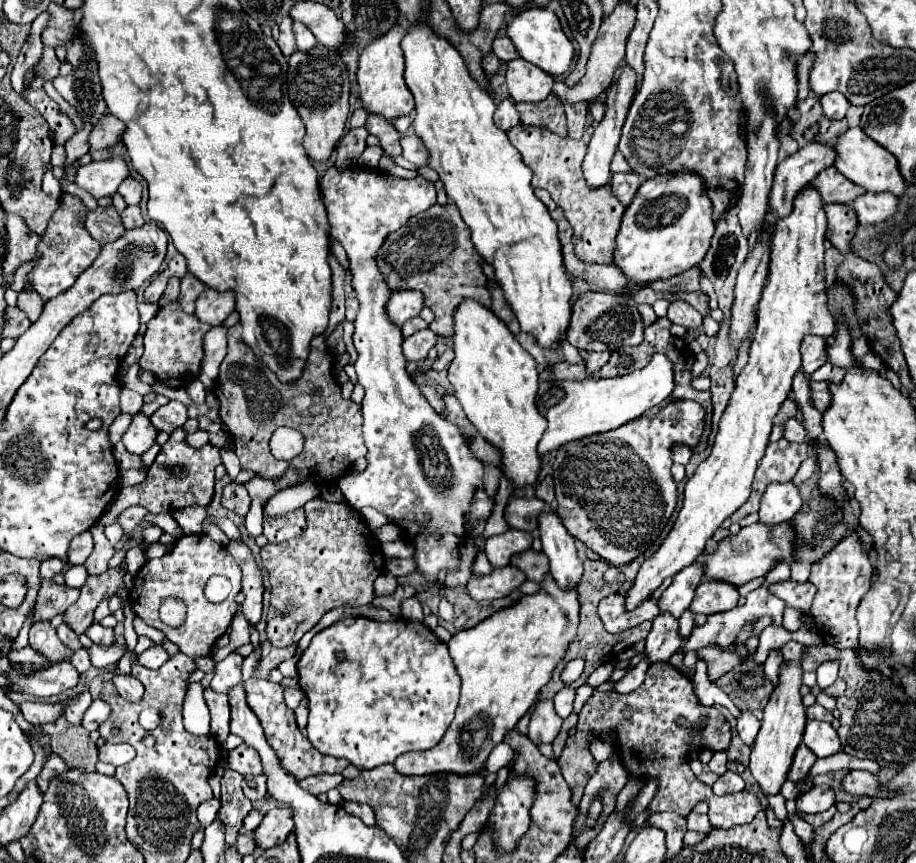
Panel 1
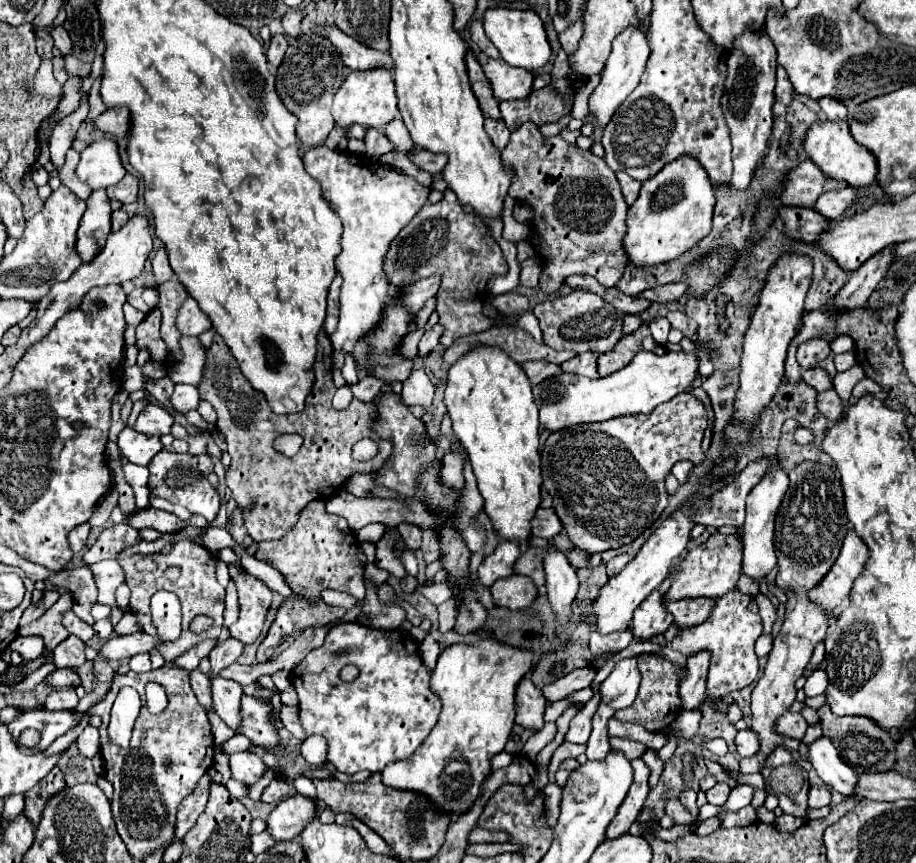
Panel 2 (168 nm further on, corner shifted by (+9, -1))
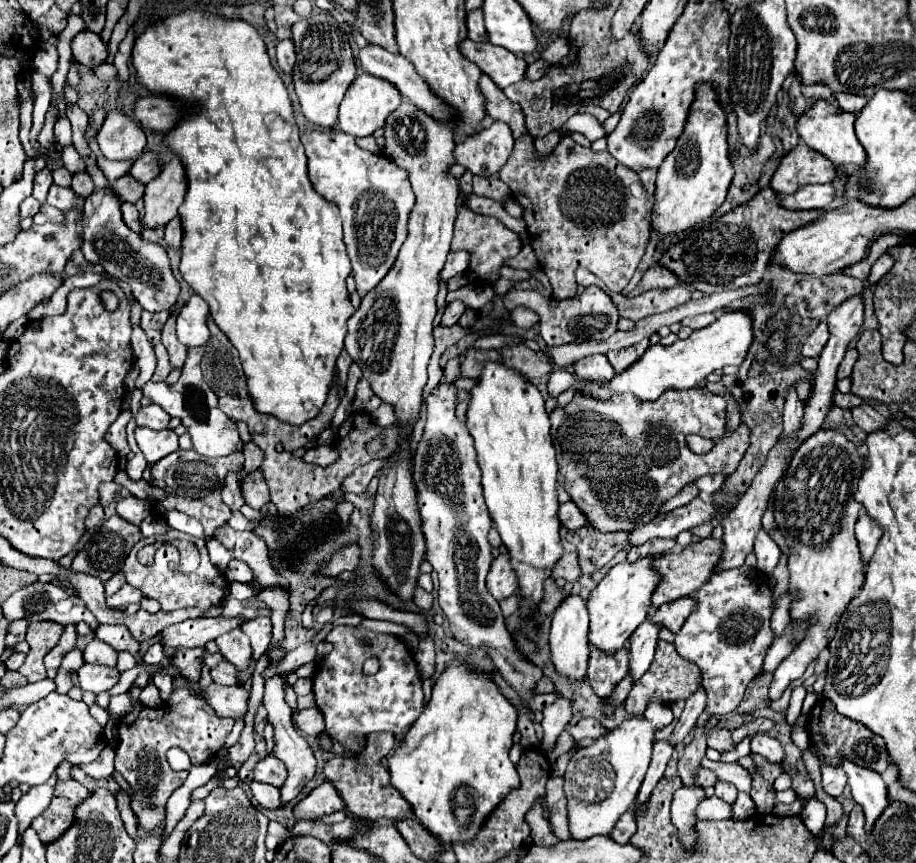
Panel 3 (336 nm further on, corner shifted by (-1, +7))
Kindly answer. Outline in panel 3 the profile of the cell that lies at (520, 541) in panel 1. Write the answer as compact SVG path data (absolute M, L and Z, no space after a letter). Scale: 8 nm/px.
M501 554L493 560L491 570L487 574L487 588L489 592L497 598L503 600L517 590L517 574L511 568L511 558L509 554Z

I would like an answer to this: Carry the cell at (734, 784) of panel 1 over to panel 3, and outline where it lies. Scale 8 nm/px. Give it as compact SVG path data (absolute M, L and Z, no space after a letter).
M717 782L715 784L715 796L719 796L721 800L725 800L727 804L733 804L735 798L737 798L737 788L735 784L729 784L729 782Z

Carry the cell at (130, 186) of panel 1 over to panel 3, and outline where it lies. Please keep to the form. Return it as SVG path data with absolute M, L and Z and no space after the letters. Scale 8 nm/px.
M145 152L129 170L129 176L139 184L149 184L157 174L159 174L159 164L149 152Z

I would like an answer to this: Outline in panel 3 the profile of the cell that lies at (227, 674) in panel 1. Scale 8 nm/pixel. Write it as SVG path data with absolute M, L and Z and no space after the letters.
M235 628L223 636L219 636L217 646L221 650L221 654L237 668L237 670L245 670L249 660L251 660L251 644L247 640L247 636L241 632L241 628Z

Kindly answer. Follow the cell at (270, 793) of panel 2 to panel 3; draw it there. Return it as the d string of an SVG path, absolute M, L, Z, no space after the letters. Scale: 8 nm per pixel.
M251 782L251 792L255 796L255 800L265 806L265 808L277 808L281 806L281 790L271 786L271 784L259 784L259 782Z

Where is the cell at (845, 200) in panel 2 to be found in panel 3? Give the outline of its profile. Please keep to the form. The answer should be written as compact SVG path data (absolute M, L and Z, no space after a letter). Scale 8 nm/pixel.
M807 184L807 188L799 188L799 192L791 196L781 196L783 206L791 210L811 210L829 206L835 198L833 184Z

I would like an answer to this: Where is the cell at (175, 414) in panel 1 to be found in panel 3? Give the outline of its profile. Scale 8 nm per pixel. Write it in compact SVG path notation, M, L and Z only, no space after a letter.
M157 404L141 406L137 412L137 426L149 426L153 430L163 430L169 426L169 420L171 416Z

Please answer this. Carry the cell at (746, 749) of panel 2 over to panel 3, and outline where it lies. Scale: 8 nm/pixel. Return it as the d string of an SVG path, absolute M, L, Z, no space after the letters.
M755 734L751 736L751 752L753 754L761 754L765 758L769 758L771 762L783 762L783 746L779 744L779 740L771 738L769 734Z

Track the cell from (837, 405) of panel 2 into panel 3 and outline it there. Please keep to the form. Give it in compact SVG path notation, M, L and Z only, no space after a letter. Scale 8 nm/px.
M859 404L859 406L855 406L855 408L851 408L849 410L851 412L851 418L853 418L853 422L861 428L861 430L865 430L865 432L871 432L871 430L879 430L885 422L887 422L887 418L885 416L881 416L879 412L875 412L869 404Z

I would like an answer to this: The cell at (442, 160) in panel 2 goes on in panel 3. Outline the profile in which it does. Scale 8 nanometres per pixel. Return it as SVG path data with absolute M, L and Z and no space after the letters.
M493 122L479 136L467 138L455 144L453 158L457 164L465 166L473 174L497 176L499 168L507 162L511 148L515 144L513 132L503 122Z

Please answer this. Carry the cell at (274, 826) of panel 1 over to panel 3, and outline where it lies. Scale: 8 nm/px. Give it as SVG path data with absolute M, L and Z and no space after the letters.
M323 782L293 808L293 816L297 820L321 820L335 810L343 810L343 800L339 800L333 784Z

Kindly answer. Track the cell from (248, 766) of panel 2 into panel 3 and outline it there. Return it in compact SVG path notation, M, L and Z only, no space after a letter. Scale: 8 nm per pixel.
M273 754L261 758L253 770L253 778L257 782L267 782L267 784L273 784L273 786L283 786L285 778L287 778L287 770L285 770L285 764L275 758Z

